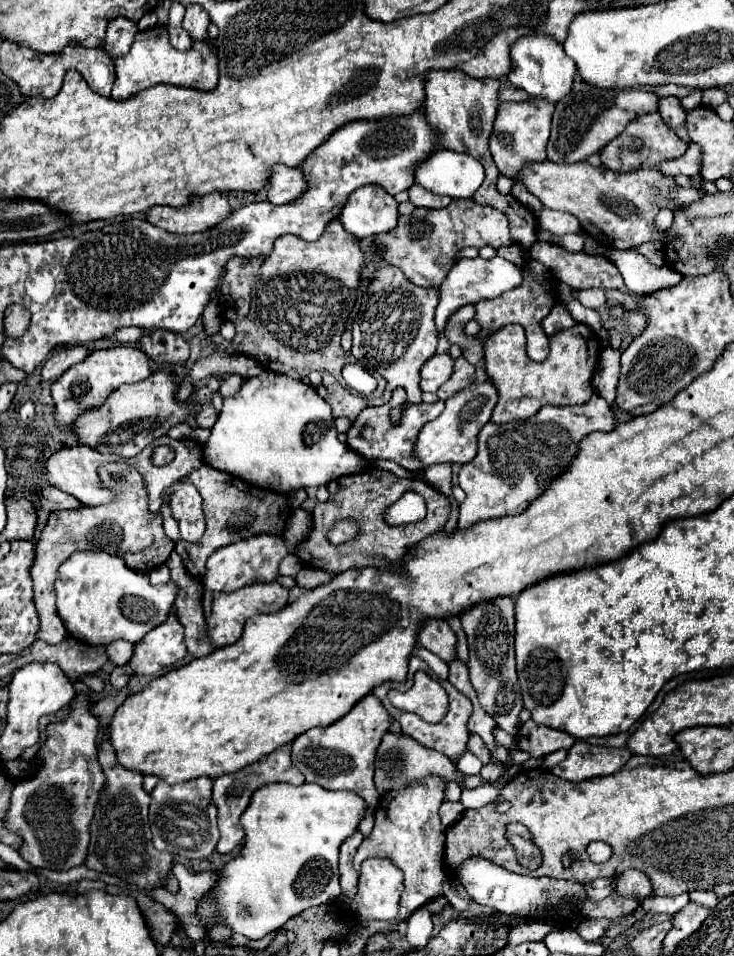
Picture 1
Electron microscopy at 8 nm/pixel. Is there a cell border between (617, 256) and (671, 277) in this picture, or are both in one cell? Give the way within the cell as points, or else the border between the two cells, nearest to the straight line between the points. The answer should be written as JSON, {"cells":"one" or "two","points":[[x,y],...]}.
{"cells":"one","points":[[644,273]]}

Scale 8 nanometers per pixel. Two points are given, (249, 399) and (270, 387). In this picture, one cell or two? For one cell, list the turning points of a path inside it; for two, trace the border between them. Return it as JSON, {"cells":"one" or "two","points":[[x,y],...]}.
{"cells":"one","points":[[261,396]]}

